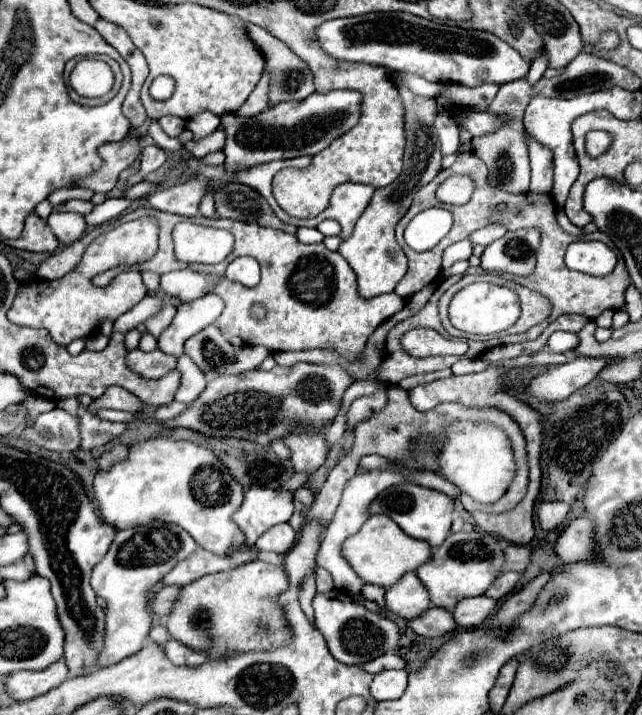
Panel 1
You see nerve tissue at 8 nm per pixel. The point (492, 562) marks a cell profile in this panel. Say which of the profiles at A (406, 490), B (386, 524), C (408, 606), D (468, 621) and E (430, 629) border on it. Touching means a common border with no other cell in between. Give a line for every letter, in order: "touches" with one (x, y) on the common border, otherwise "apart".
A: touches (442, 541)
B: touches (427, 562)
C: touches (425, 587)
D: touches (466, 597)
E: touches (441, 607)

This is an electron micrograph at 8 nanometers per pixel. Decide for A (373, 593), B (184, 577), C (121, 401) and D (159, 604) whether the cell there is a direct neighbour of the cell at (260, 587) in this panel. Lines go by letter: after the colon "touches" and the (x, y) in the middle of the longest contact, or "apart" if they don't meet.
A: apart
B: touches (211, 573)
C: apart
D: touches (174, 603)

